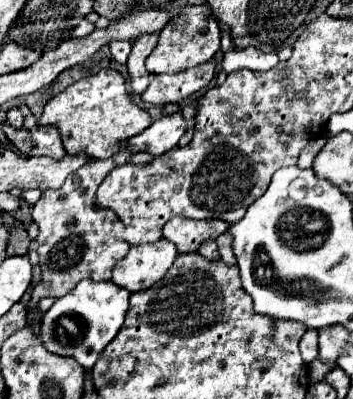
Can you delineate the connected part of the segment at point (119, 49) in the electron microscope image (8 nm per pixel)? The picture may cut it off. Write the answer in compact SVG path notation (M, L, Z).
M113 41L109 45L109 51L117 63L125 63L129 57L129 51L131 51L131 41Z

